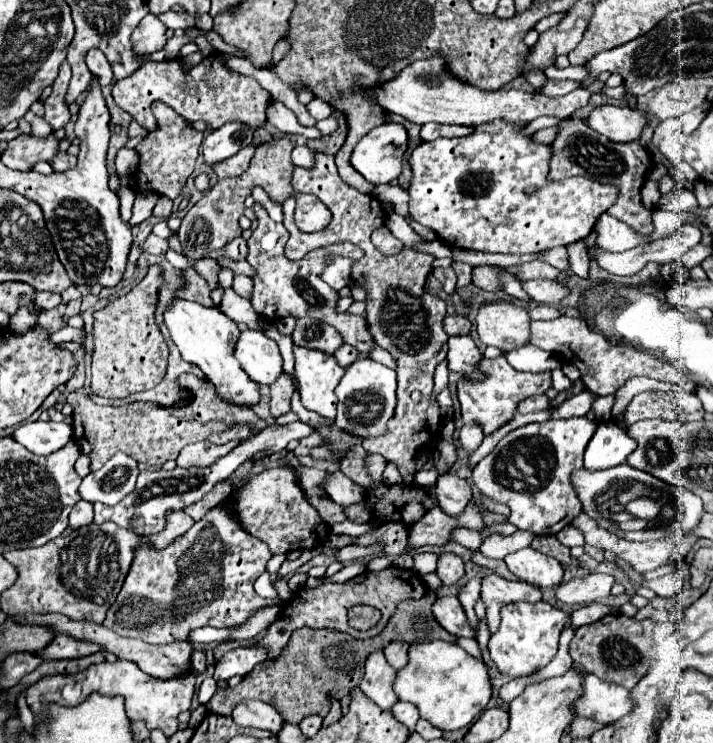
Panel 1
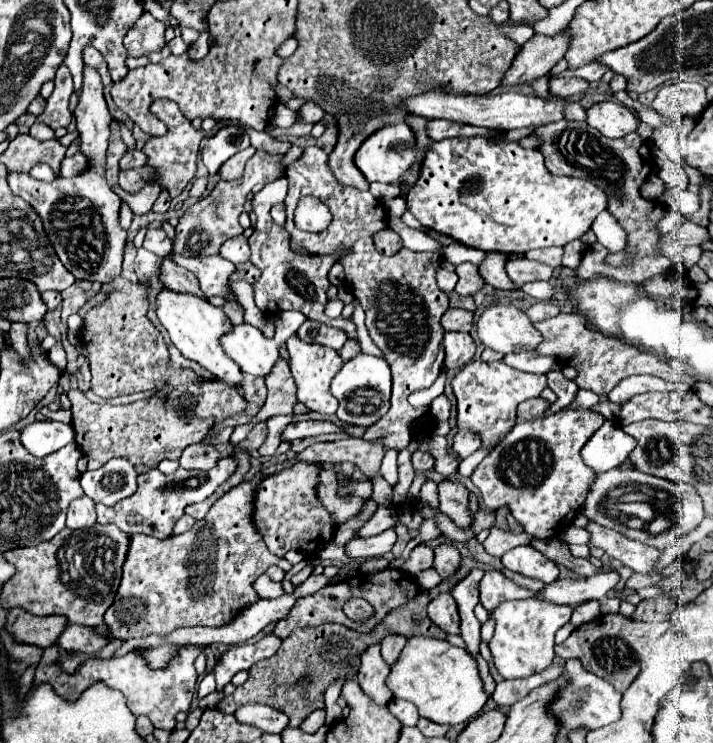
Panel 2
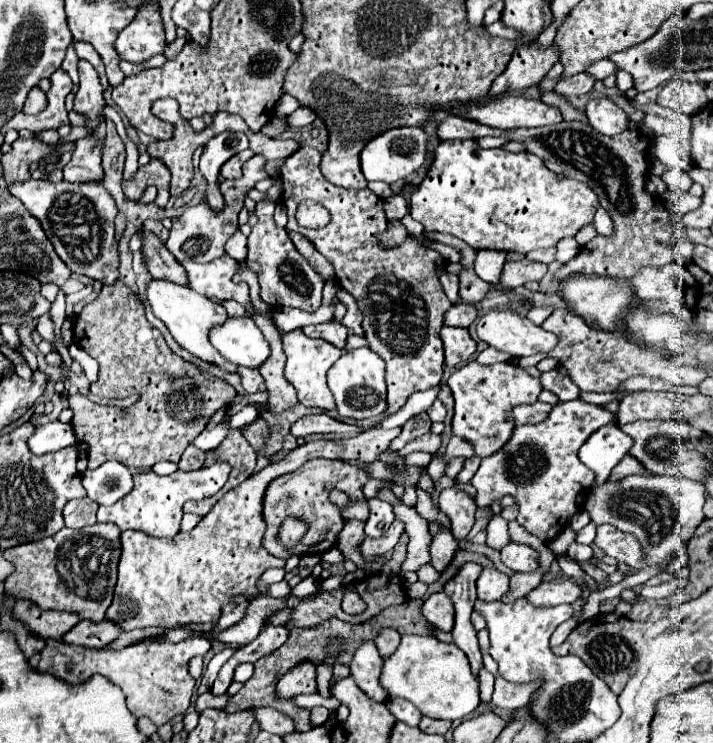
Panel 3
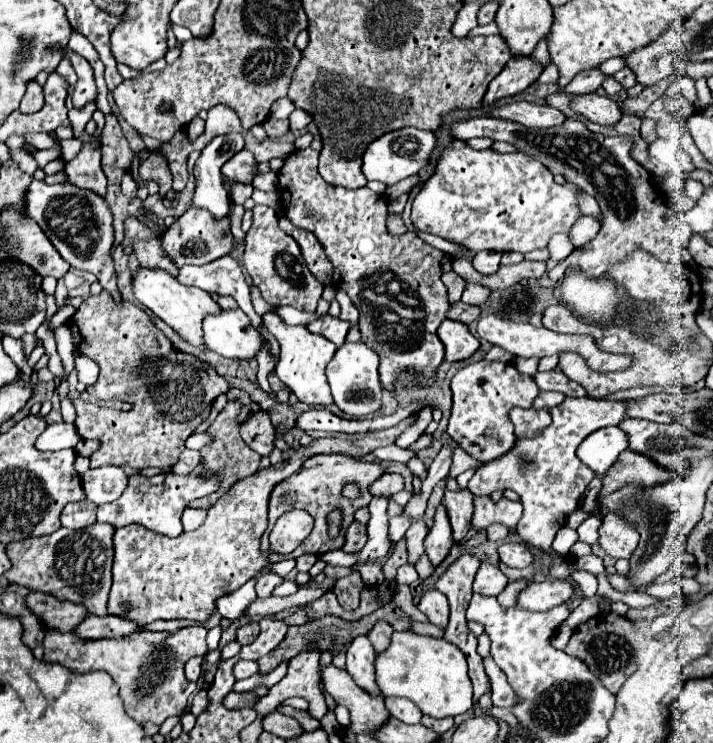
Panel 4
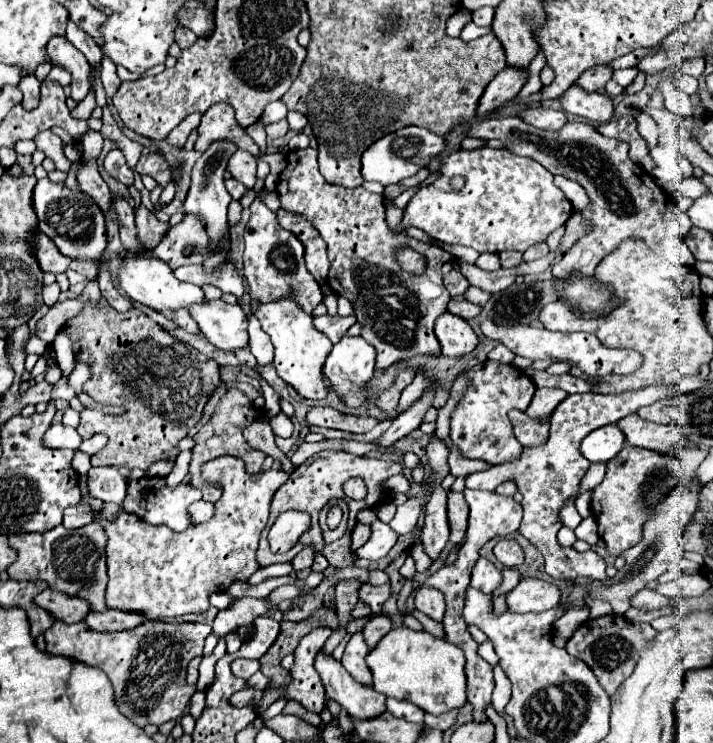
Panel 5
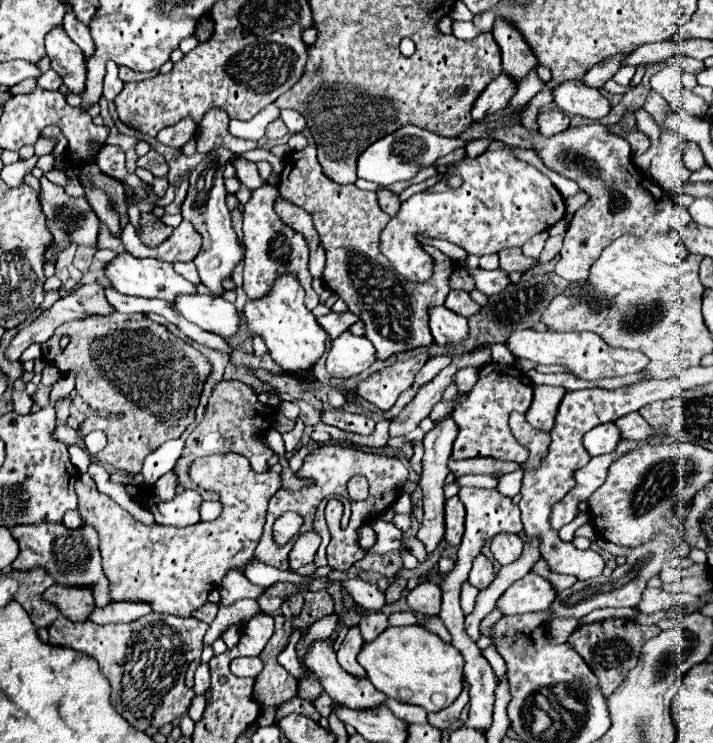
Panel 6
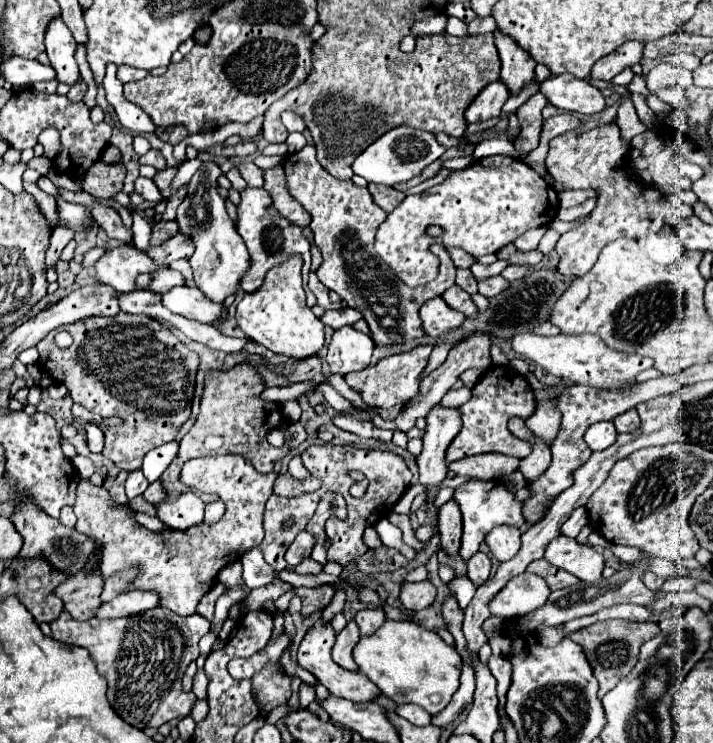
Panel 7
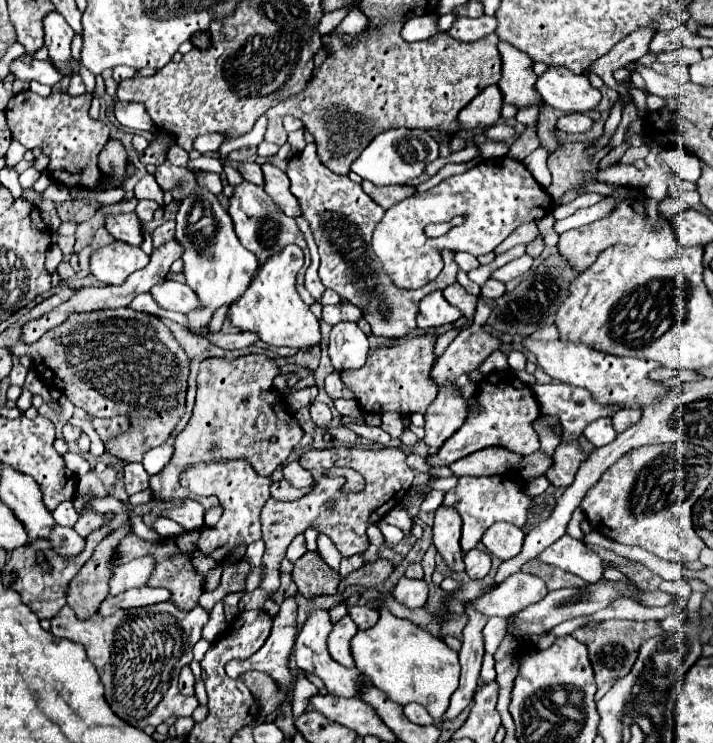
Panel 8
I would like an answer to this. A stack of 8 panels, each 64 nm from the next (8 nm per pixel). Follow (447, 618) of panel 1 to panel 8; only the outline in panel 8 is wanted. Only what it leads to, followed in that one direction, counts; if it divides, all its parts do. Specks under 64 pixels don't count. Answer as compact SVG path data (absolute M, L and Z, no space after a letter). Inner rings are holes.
M402 576L394 586L392 596L408 608L422 608L428 600L428 584L424 580L410 580Z

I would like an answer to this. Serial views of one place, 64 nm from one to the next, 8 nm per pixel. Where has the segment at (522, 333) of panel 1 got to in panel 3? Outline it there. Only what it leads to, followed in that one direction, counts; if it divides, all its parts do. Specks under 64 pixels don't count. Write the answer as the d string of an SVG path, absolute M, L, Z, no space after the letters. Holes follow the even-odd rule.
M508 310L486 312L480 318L476 332L480 340L502 352L508 352L514 358L532 356L538 352L548 354L558 344L558 336L554 336L552 332L544 332L528 318L520 318Z

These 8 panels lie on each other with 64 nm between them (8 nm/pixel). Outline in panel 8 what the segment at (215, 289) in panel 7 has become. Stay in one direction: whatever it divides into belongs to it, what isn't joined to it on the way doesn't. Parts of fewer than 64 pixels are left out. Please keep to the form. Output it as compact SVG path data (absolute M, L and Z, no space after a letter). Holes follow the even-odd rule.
M200 186L180 202L176 214L176 242L184 250L182 274L186 286L190 286L200 300L200 306L186 314L188 332L192 336L200 336L204 328L210 326L210 320L220 306L230 306L248 290L252 276L258 270L258 258L240 244L232 228L232 218L218 204L216 196Z

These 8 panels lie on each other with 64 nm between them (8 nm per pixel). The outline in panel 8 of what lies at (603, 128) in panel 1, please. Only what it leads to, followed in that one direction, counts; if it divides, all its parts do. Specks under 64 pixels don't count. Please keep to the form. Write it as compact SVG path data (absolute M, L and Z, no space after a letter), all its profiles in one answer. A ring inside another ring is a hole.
M548 66L534 88L544 104L562 112L590 112L602 98L586 74L574 74L564 66Z

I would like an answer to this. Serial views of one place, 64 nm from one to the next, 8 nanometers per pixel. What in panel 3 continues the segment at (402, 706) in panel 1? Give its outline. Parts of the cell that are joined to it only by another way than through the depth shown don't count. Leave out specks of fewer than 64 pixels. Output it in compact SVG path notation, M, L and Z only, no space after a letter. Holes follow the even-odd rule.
M388 698L386 706L400 722L406 722L408 726L418 726L418 722L422 718L420 710L412 702L408 702L404 698Z

